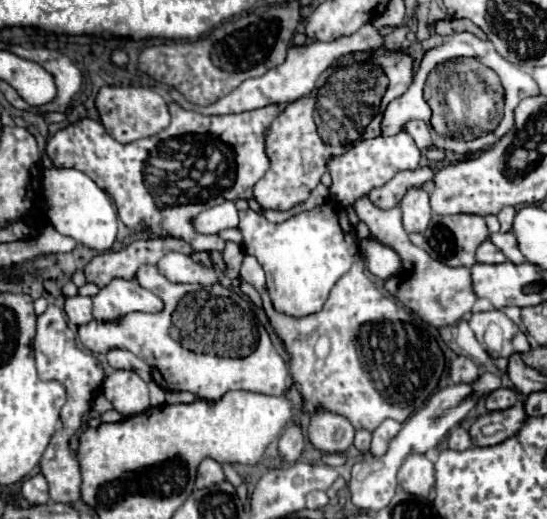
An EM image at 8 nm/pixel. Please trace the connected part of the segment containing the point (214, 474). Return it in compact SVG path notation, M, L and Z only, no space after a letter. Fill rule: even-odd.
M204 459L198 467L198 475L196 475L196 487L204 489L216 483L224 481L224 473L222 473L222 465L212 461L212 459Z

